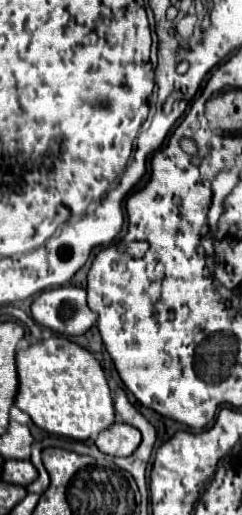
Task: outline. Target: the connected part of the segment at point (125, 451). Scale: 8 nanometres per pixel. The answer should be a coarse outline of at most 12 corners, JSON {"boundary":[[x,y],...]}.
{"boundary":[[114,422],[96,440],[110,456],[130,456],[140,432]]}

